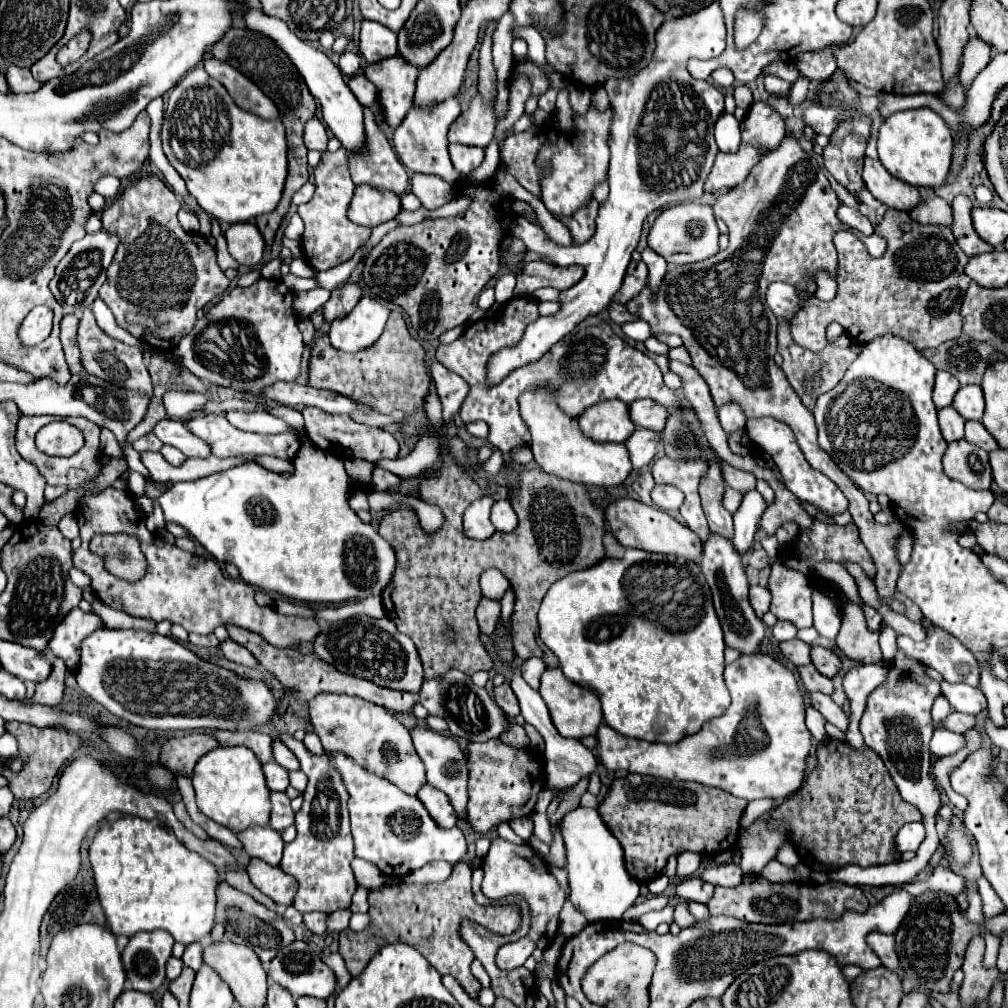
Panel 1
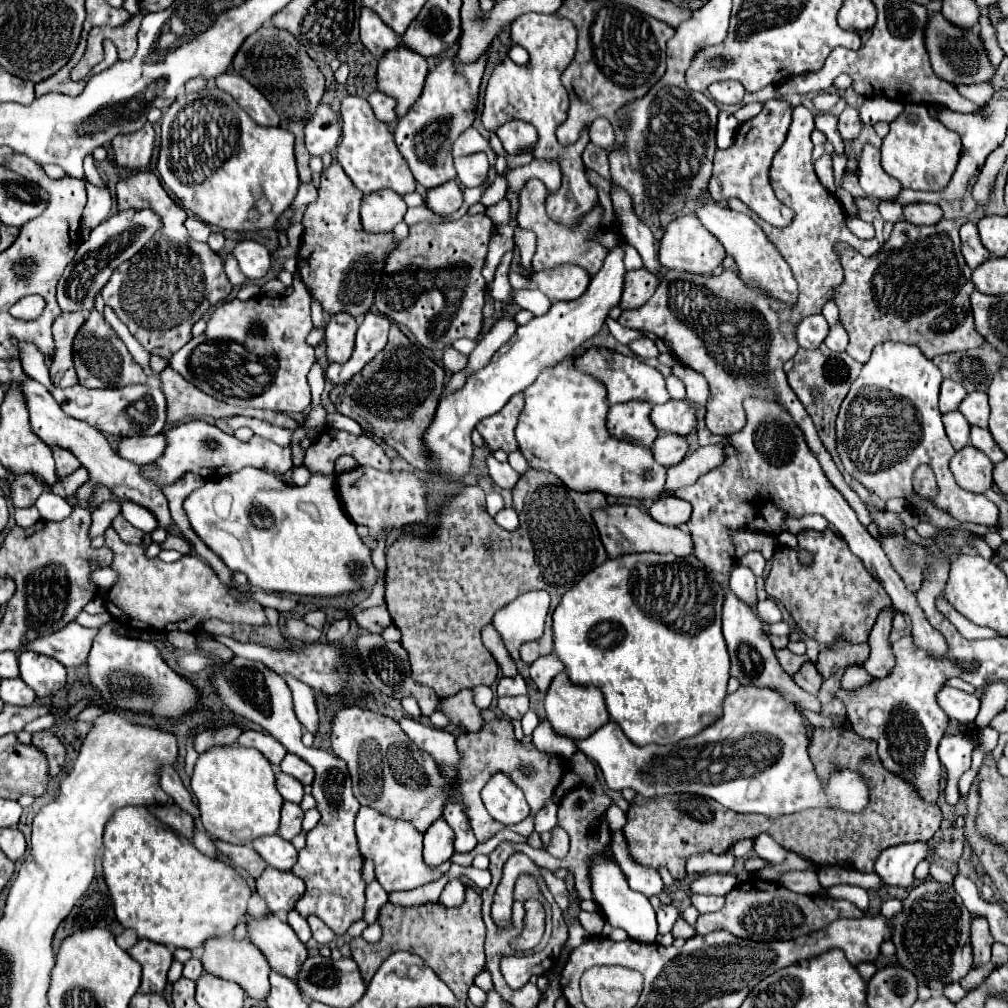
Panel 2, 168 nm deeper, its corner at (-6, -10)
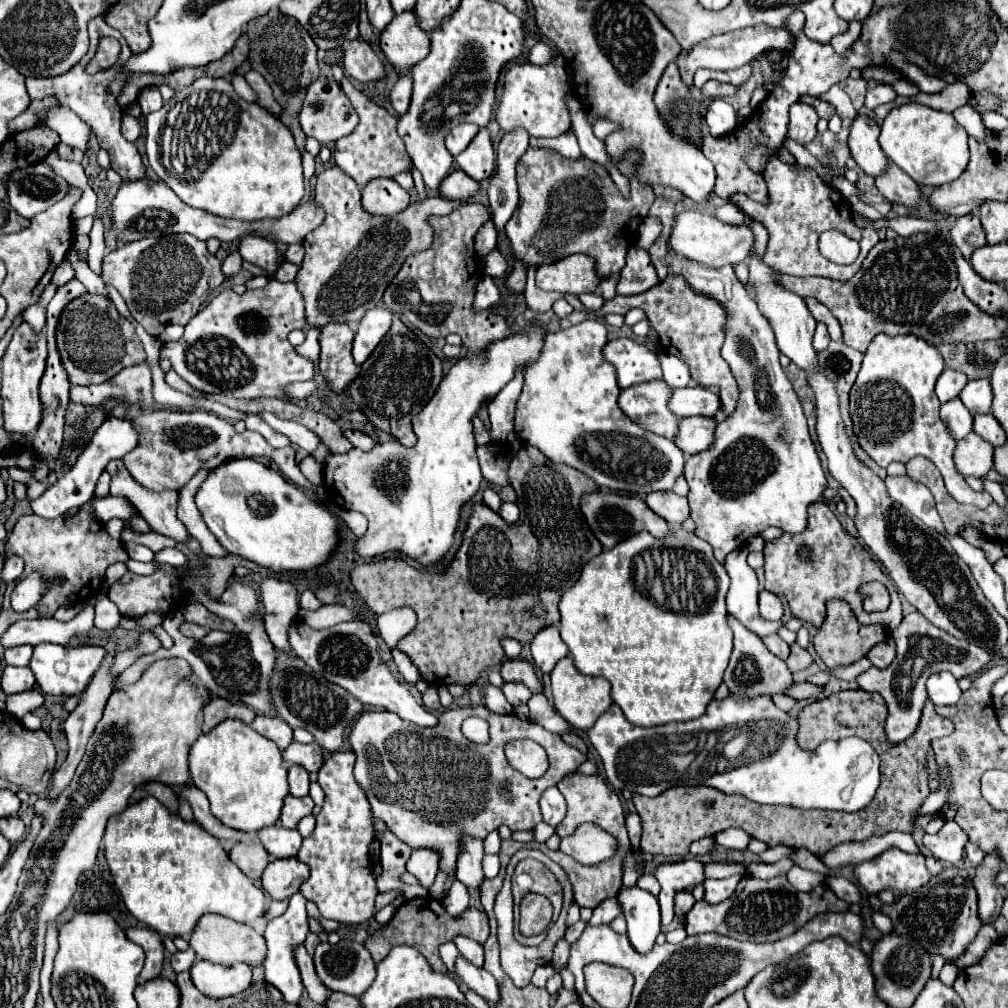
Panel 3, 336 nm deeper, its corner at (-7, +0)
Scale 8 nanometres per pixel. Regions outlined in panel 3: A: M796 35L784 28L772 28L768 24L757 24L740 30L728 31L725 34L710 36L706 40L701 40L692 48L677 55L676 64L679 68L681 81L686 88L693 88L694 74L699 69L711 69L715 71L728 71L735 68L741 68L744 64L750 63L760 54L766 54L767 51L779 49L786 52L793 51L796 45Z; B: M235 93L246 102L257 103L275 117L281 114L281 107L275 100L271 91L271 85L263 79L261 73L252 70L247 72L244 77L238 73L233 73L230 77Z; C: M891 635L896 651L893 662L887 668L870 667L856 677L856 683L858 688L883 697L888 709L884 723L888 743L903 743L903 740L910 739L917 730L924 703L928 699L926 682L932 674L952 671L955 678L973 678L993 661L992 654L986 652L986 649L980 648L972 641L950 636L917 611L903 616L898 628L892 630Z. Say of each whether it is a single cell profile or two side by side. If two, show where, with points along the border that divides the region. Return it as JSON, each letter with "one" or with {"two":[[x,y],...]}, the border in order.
{"A":"one","B":{"two":[[244,76],[243,78],[246,83],[257,95],[256,102]]},"C":"one"}

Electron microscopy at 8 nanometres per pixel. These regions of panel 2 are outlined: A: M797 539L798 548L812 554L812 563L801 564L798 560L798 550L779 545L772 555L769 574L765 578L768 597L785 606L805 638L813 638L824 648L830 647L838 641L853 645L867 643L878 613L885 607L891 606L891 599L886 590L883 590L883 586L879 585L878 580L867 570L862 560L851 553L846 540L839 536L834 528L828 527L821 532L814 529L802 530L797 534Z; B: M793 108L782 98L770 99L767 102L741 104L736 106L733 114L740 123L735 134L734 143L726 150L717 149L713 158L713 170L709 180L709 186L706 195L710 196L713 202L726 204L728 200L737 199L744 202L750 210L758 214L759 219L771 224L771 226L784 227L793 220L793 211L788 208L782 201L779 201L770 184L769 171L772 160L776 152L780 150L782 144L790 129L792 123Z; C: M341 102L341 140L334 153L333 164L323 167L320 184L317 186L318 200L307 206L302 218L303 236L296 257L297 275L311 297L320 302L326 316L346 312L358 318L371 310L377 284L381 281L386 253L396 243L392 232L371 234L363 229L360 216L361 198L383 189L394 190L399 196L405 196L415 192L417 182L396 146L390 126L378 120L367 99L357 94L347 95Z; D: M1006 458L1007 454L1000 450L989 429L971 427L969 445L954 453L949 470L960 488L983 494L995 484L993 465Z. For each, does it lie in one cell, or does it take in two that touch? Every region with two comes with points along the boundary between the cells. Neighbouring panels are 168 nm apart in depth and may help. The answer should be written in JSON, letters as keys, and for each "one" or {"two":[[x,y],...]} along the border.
{"A":"one","B":{"two":[[763,104],[756,115],[740,124]]},"C":{"two":[[334,159],[349,177],[349,180],[363,194]]},"D":{"two":[[969,445],[979,449],[993,464]]}}

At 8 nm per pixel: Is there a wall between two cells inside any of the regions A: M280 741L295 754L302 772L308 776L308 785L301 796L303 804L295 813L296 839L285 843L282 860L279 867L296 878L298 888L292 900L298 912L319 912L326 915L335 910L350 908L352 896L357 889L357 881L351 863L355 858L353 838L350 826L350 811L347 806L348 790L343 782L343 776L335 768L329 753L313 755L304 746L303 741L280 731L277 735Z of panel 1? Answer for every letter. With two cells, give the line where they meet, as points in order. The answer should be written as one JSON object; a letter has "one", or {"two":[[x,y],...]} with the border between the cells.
{"A":"one"}

